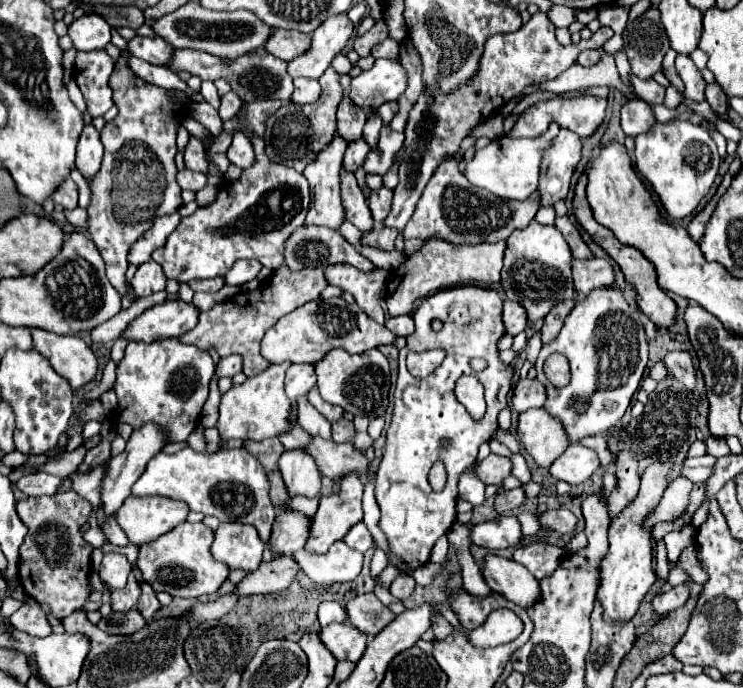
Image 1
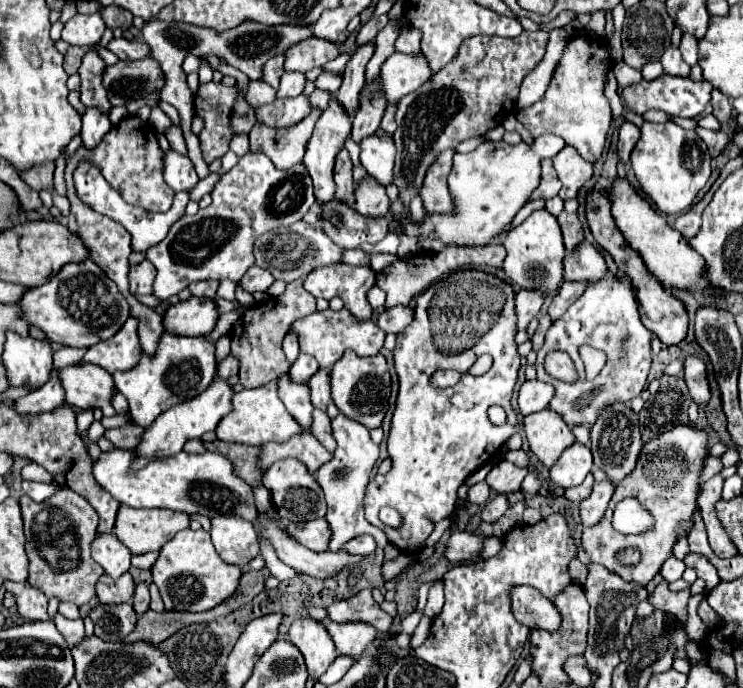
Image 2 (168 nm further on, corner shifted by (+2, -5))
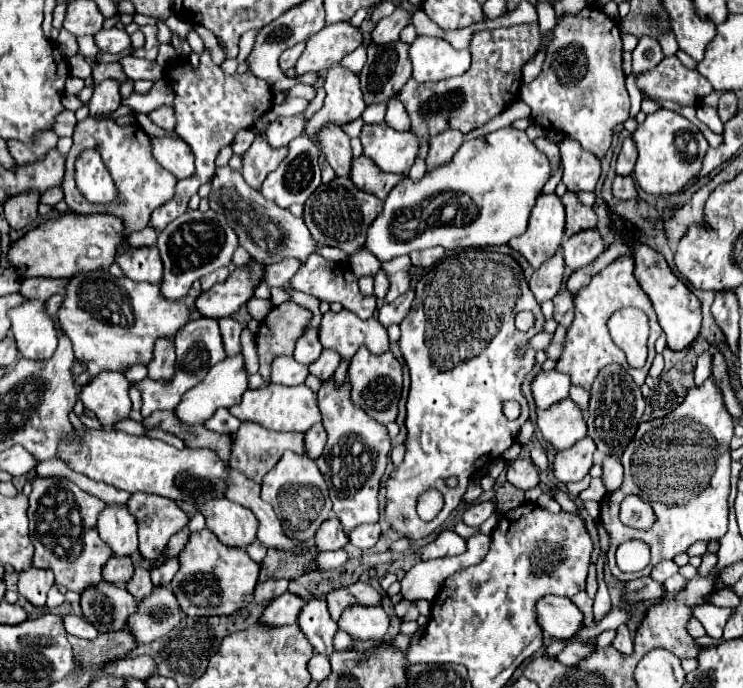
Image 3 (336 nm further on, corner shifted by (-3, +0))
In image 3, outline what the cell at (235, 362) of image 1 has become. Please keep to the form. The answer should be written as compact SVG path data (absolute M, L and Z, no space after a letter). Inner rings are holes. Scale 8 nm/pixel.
M224 317L218 321L220 323L220 331L222 331L222 341L224 341L224 349L226 349L226 357L234 357L242 351L240 345L240 331L242 325L238 321L234 321L232 317Z

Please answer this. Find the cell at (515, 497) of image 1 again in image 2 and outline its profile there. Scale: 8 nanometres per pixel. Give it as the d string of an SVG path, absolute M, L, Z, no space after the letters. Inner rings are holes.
M499 494L497 498L493 498L493 500L489 500L489 502L485 504L485 508L483 508L483 512L481 512L481 520L483 520L483 522L495 522L497 518L501 518L501 516L507 512L507 508L509 508L507 496Z

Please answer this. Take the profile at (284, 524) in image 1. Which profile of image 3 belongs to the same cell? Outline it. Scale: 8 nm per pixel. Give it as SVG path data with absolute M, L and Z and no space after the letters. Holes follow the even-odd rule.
M338 519L324 521L324 525L320 525L320 529L316 531L314 539L316 539L316 547L320 551L336 551L348 543L348 537L344 535Z

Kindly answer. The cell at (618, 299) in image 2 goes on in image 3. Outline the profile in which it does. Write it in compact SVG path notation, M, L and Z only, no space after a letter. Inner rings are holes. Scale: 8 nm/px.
M618 257L614 263L610 263L606 269L602 269L598 275L592 277L592 281L574 297L574 321L566 331L566 339L564 339L564 349L560 359L556 361L556 371L566 373L572 381L572 385L582 387L586 391L592 389L592 381L598 377L598 371L602 367L606 367L608 363L618 363L626 369L626 373L634 379L634 383L640 387L646 381L648 369L654 361L654 341L660 337L662 329L656 321L656 313L650 305L648 295L642 291L642 287L638 285L636 277L634 277L634 259L632 257ZM624 307L636 307L636 309L646 309L648 315L648 323L650 323L650 337L648 337L648 361L642 369L634 369L626 363L626 357L622 355L622 351L610 341L608 335L608 327L606 321L610 319L610 315L616 309L624 309ZM598 313L600 313L600 329L598 329Z

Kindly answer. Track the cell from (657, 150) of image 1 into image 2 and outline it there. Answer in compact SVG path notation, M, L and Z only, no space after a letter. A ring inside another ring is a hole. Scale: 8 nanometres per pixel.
M647 122L639 130L641 136L631 154L631 166L643 194L649 196L649 200L663 214L681 214L683 210L689 210L711 174L711 156L707 144L693 130L683 130L673 122Z

